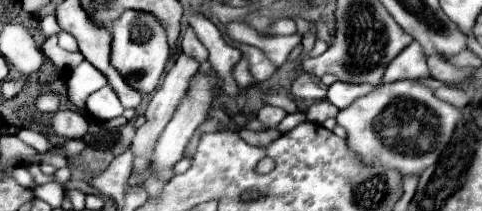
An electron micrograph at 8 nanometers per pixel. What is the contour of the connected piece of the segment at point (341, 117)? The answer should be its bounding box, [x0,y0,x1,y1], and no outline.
[337,79,461,175]

